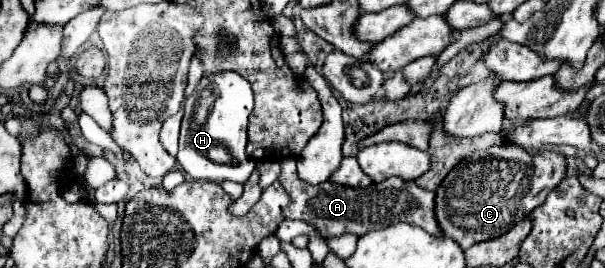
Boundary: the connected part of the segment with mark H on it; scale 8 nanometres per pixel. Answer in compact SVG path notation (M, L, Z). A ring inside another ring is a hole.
M236 71L210 73L198 81L194 93L184 103L180 151L176 157L190 179L214 181L214 183L222 183L230 179L240 185L246 183L246 179L254 169L254 159L250 159L244 151L248 141L246 125L252 107L254 107L254 97L250 83ZM204 89L208 91L206 99L202 99ZM216 157L228 157L228 159L218 161Z

